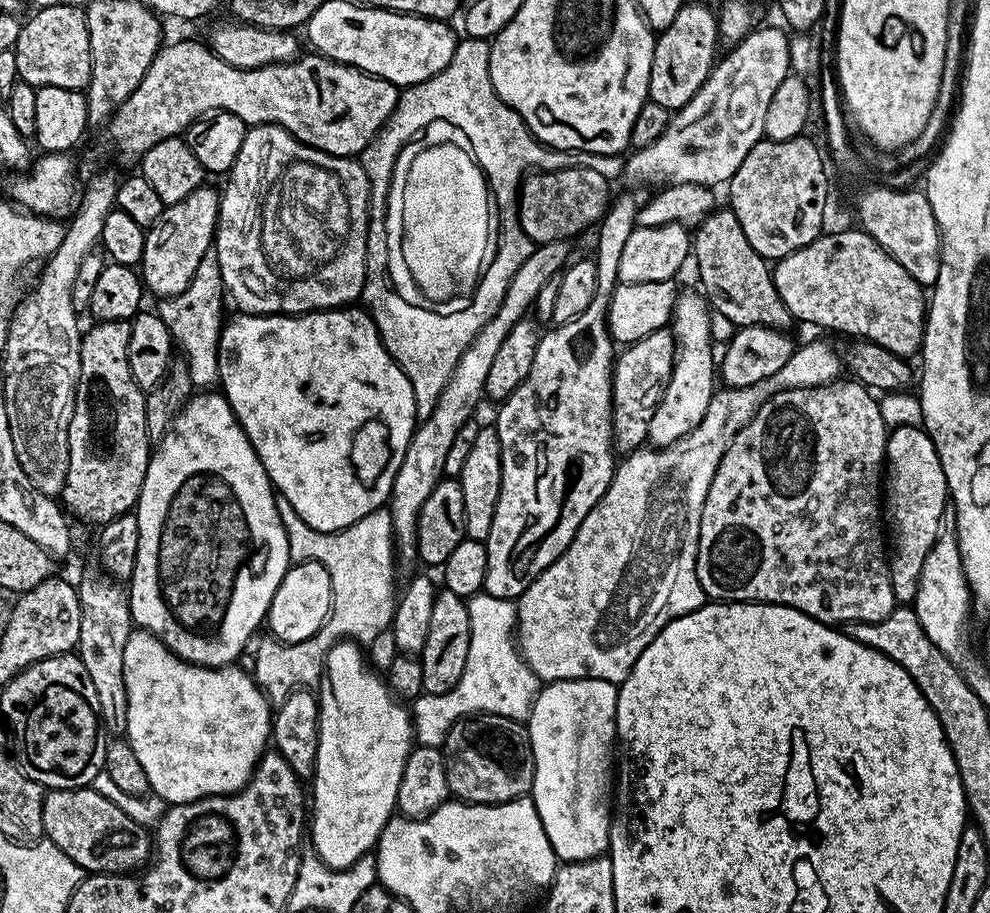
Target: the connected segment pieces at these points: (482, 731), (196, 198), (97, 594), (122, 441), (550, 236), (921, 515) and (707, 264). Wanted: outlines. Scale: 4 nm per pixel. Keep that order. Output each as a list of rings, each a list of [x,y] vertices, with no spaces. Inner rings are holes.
[[[481,712],[462,716],[442,745],[449,793],[470,804],[505,804],[532,790],[536,763],[528,729],[521,721]]]
[[[201,186],[194,194],[186,194],[182,202],[167,205],[144,233],[144,253],[138,268],[145,289],[156,298],[182,294],[182,290],[190,286],[202,258],[213,247],[216,222],[220,219],[221,193],[208,187]]]
[[[103,567],[88,568],[84,577],[78,580],[80,609],[82,610],[82,630],[78,630],[75,651],[82,666],[94,682],[98,693],[100,720],[104,723],[109,737],[120,738],[127,733],[126,726],[126,678],[122,674],[122,654],[126,654],[126,642],[134,631],[132,607],[128,604],[128,594],[123,583],[117,582],[104,571]]]
[[[101,320],[91,326],[93,328],[80,337],[80,380],[76,384],[74,418],[70,422],[70,462],[62,504],[73,517],[76,515],[80,520],[103,526],[133,511],[140,501],[142,482],[148,469],[150,441],[146,430],[146,392],[134,382],[128,357],[132,320]]]
[[[563,168],[549,172],[536,170],[525,175],[520,185],[518,211],[526,238],[530,238],[536,246],[572,240],[575,232],[582,231],[591,220],[596,222],[601,219],[610,204],[608,188],[610,182],[598,174],[598,170],[589,168]]]
[[[920,426],[893,427],[889,431],[886,446],[886,487],[882,492],[882,512],[890,537],[888,569],[897,605],[908,606],[915,601],[918,582],[922,578],[922,566],[926,566],[926,558],[940,537],[949,504],[946,474],[928,433]]]
[[[720,206],[717,207],[713,212],[711,212],[705,220],[700,221],[699,224],[695,225],[694,235],[690,240],[690,252],[694,257],[694,264],[696,260],[696,272],[700,275],[700,284],[699,287],[702,289],[703,295],[706,297],[711,311],[715,313],[717,317],[720,316],[724,320],[729,320],[732,323],[732,326],[736,328],[778,328],[781,330],[791,329],[793,327],[794,321],[790,310],[786,310],[786,302],[782,302],[782,298],[778,298],[778,290],[774,286],[772,281],[772,268],[770,267],[769,261],[765,260],[763,256],[758,254],[758,250],[754,250],[754,246],[750,246],[750,241],[746,239],[746,233],[742,231],[742,222],[738,222],[738,218],[733,214],[731,207]]]

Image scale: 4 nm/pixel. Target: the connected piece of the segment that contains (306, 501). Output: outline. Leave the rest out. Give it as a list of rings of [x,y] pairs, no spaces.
[[[333,308],[327,312],[306,312],[303,314],[273,314],[270,316],[261,316],[259,314],[240,314],[237,320],[229,319],[224,327],[220,330],[220,378],[219,387],[222,389],[222,395],[230,402],[230,406],[234,410],[234,414],[238,418],[238,422],[242,426],[242,430],[246,434],[246,438],[254,446],[254,450],[258,454],[258,458],[262,462],[262,466],[266,470],[269,480],[272,481],[273,489],[279,495],[286,498],[286,502],[290,502],[290,506],[294,506],[294,510],[298,510],[298,514],[309,524],[314,530],[319,532],[340,532],[343,528],[348,528],[354,522],[358,522],[362,518],[366,518],[366,514],[370,514],[375,508],[383,508],[389,503],[392,487],[394,486],[394,478],[398,474],[398,470],[402,466],[402,458],[406,458],[406,450],[412,441],[412,434],[417,427],[416,407],[414,406],[414,390],[410,386],[410,382],[406,378],[406,374],[394,362],[394,358],[384,348],[382,338],[378,334],[376,324],[367,311],[352,312],[356,310],[345,310],[344,308]]]

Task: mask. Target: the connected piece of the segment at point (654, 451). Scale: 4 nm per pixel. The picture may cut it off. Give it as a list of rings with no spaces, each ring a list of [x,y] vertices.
[[[812,340],[809,344],[802,345],[801,348],[799,345],[793,351],[790,362],[786,362],[786,366],[782,366],[782,370],[778,370],[778,374],[774,374],[768,380],[763,380],[754,386],[746,386],[745,388],[724,386],[713,391],[710,406],[706,410],[702,422],[698,422],[698,426],[694,426],[694,430],[690,430],[690,434],[686,434],[680,440],[675,440],[666,448],[641,446],[635,452],[627,453],[617,463],[616,473],[612,476],[606,494],[602,494],[602,498],[596,503],[594,510],[590,510],[590,514],[586,514],[582,526],[578,526],[578,534],[570,542],[570,546],[539,578],[530,582],[527,590],[518,597],[518,603],[516,604],[516,646],[520,649],[520,657],[530,666],[530,670],[534,670],[534,674],[541,682],[605,680],[618,686],[628,677],[634,662],[638,662],[642,650],[646,650],[646,646],[650,646],[650,642],[654,642],[654,638],[667,624],[672,620],[677,620],[679,616],[685,616],[694,610],[698,610],[706,603],[706,597],[696,573],[696,547],[698,546],[698,534],[702,526],[702,506],[706,506],[706,494],[710,490],[710,482],[714,482],[714,474],[718,470],[718,462],[722,462],[722,454],[726,454],[730,442],[747,426],[750,418],[754,418],[754,414],[767,402],[769,396],[781,392],[784,388],[817,388],[823,384],[831,384],[841,375],[841,372],[841,353],[839,351],[835,352],[826,341]]]

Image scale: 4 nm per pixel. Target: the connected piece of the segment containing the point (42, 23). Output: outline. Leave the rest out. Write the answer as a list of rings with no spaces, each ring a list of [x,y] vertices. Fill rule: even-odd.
[[[57,2],[54,6],[37,7],[36,13],[21,23],[14,47],[18,58],[20,80],[31,88],[62,86],[87,89],[90,82],[90,30],[83,7]]]

